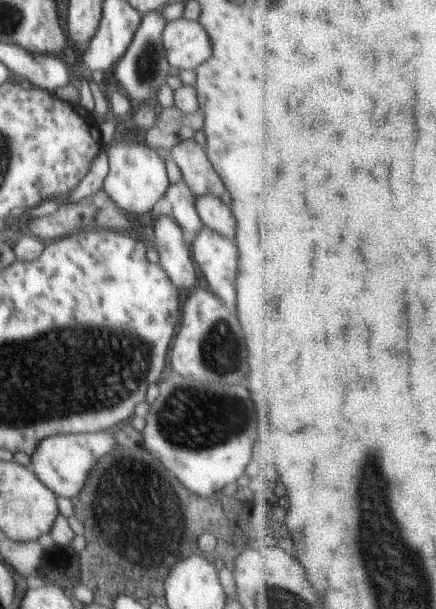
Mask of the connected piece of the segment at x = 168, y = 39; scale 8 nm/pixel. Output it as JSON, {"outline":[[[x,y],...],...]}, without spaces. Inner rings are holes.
{"outline":[[[180,17],[166,23],[163,48],[170,66],[177,70],[196,70],[212,57],[212,44],[199,21]]]}

